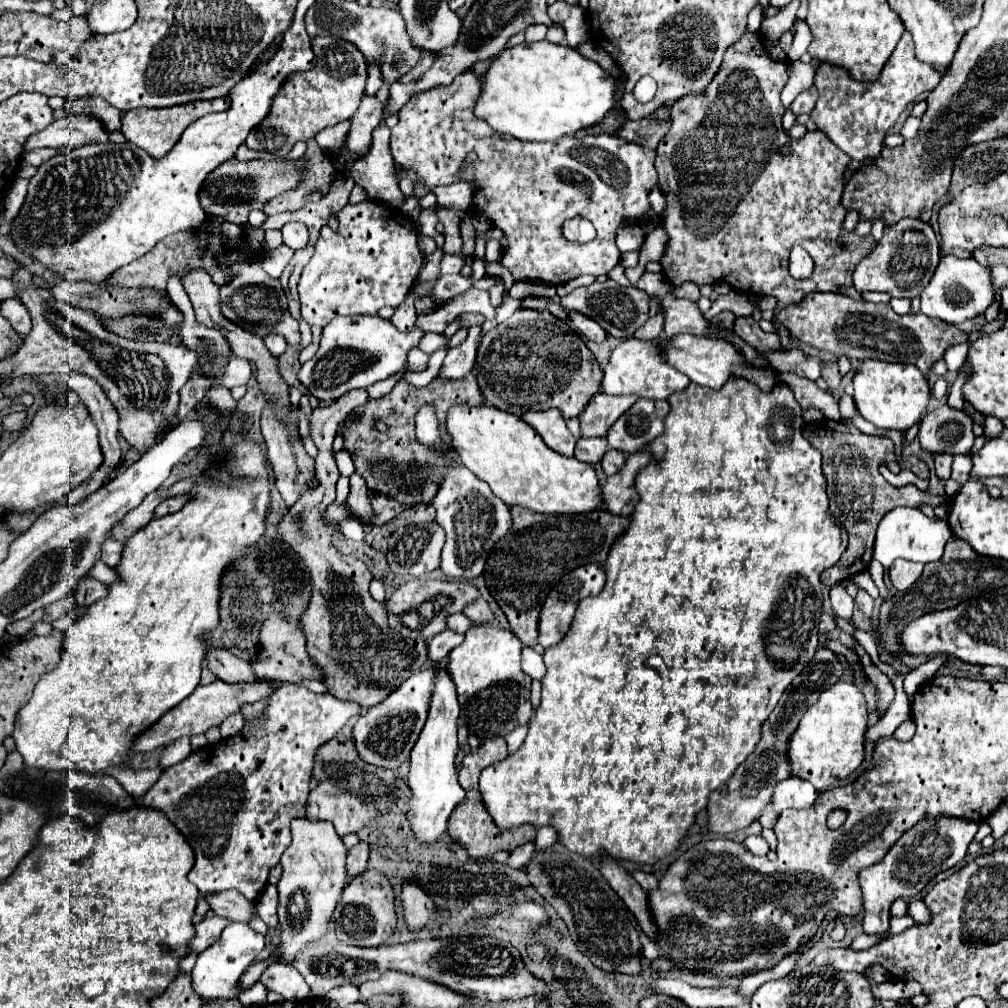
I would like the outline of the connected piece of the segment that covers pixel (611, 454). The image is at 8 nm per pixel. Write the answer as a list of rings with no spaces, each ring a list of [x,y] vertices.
[[[608,449],[606,455],[602,457],[602,469],[604,469],[604,473],[606,473],[608,477],[614,475],[614,473],[618,473],[624,463],[626,463],[624,453],[618,453],[616,449]]]

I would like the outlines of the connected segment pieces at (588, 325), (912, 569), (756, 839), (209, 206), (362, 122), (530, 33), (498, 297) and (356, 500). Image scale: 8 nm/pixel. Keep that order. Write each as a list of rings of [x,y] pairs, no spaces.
[[[570,311],[570,319],[574,321],[574,325],[590,339],[590,341],[596,341],[596,343],[602,343],[606,339],[606,331],[590,317],[578,313],[578,311]]]
[[[894,561],[894,565],[890,565],[890,581],[894,585],[894,589],[898,591],[906,591],[908,587],[912,587],[916,583],[916,579],[922,575],[924,565],[912,563],[912,561]]]
[[[750,835],[750,837],[746,837],[744,845],[746,845],[746,847],[748,847],[748,851],[752,851],[754,855],[766,855],[766,853],[770,851],[770,847],[768,843],[766,843],[766,839],[764,839],[764,837],[760,837],[760,835]]]
[[[228,159],[222,165],[218,165],[202,183],[202,189],[198,193],[200,205],[206,213],[212,215],[222,215],[228,211],[232,205],[248,203],[250,209],[262,209],[266,201],[272,197],[290,191],[296,181],[300,181],[300,163],[294,161],[236,161]]]
[[[364,97],[358,113],[352,117],[352,127],[348,133],[346,147],[354,155],[366,155],[372,145],[372,131],[382,119],[382,105],[376,97]]]
[[[530,25],[526,29],[526,43],[534,43],[534,41],[542,41],[546,37],[548,27],[546,25]]]
[[[498,276],[496,284],[489,290],[490,302],[497,307],[502,302],[504,280]]]
[[[358,473],[350,475],[350,495],[346,501],[350,501],[350,509],[356,513],[370,513],[370,501],[366,501],[366,481],[358,477]]]

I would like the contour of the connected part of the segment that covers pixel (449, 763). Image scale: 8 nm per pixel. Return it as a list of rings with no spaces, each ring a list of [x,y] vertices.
[[[436,665],[436,679],[434,679],[434,691],[430,697],[430,709],[426,725],[410,753],[410,773],[408,773],[408,785],[410,785],[410,799],[408,799],[408,819],[412,823],[412,831],[418,841],[434,843],[438,837],[446,831],[448,817],[452,809],[464,799],[464,789],[460,787],[456,779],[456,753],[458,753],[458,741],[456,741],[456,729],[458,729],[458,695],[454,681],[450,673]]]

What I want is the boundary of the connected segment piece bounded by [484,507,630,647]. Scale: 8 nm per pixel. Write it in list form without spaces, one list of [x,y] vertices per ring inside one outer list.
[[[510,507],[512,527],[498,539],[488,555],[484,579],[494,601],[504,611],[512,633],[524,647],[538,643],[538,617],[542,603],[560,577],[586,563],[602,563],[612,541],[626,529],[628,517],[614,517],[602,509],[580,515],[534,513],[522,507]]]

